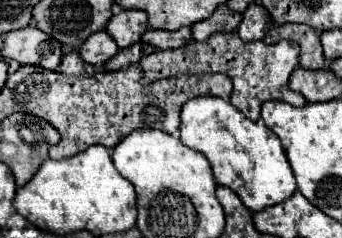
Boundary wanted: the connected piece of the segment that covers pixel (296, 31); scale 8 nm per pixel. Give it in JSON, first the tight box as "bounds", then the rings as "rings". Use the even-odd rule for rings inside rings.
{"bounds":[266,24,326,70],"rings":[[[284,24],[284,26],[274,26],[266,38],[268,44],[274,44],[278,40],[292,40],[298,42],[300,46],[300,66],[308,70],[322,70],[326,66],[324,54],[322,54],[322,44],[314,28],[306,24]]]}

